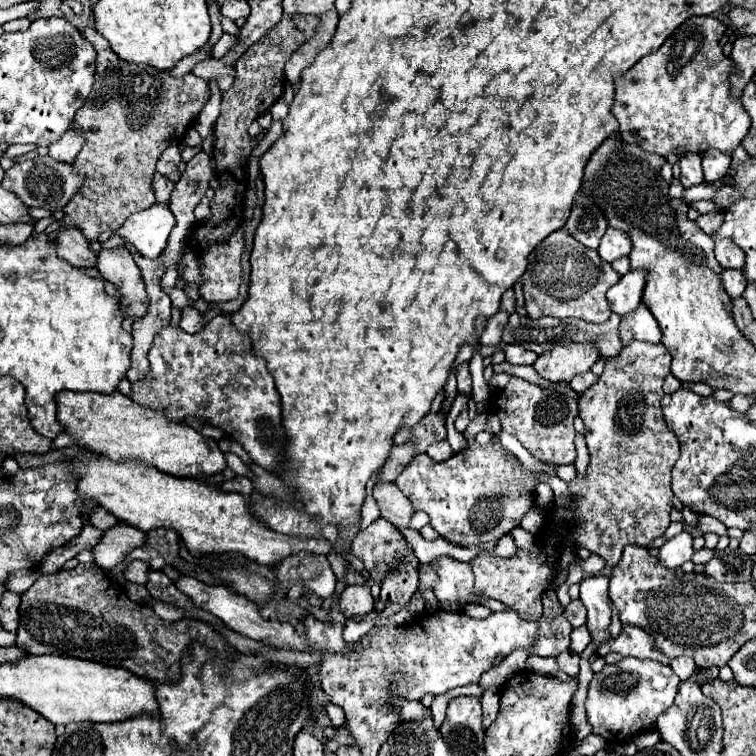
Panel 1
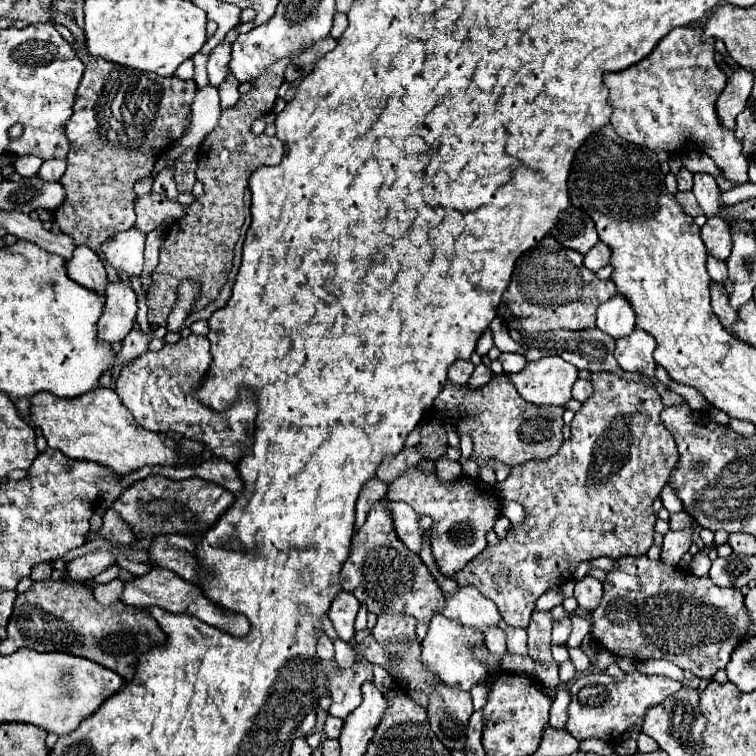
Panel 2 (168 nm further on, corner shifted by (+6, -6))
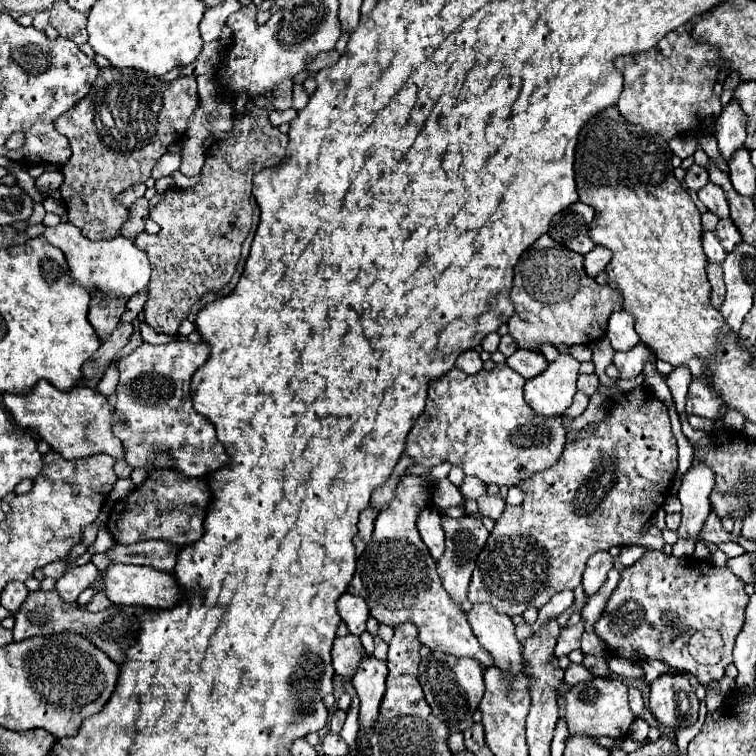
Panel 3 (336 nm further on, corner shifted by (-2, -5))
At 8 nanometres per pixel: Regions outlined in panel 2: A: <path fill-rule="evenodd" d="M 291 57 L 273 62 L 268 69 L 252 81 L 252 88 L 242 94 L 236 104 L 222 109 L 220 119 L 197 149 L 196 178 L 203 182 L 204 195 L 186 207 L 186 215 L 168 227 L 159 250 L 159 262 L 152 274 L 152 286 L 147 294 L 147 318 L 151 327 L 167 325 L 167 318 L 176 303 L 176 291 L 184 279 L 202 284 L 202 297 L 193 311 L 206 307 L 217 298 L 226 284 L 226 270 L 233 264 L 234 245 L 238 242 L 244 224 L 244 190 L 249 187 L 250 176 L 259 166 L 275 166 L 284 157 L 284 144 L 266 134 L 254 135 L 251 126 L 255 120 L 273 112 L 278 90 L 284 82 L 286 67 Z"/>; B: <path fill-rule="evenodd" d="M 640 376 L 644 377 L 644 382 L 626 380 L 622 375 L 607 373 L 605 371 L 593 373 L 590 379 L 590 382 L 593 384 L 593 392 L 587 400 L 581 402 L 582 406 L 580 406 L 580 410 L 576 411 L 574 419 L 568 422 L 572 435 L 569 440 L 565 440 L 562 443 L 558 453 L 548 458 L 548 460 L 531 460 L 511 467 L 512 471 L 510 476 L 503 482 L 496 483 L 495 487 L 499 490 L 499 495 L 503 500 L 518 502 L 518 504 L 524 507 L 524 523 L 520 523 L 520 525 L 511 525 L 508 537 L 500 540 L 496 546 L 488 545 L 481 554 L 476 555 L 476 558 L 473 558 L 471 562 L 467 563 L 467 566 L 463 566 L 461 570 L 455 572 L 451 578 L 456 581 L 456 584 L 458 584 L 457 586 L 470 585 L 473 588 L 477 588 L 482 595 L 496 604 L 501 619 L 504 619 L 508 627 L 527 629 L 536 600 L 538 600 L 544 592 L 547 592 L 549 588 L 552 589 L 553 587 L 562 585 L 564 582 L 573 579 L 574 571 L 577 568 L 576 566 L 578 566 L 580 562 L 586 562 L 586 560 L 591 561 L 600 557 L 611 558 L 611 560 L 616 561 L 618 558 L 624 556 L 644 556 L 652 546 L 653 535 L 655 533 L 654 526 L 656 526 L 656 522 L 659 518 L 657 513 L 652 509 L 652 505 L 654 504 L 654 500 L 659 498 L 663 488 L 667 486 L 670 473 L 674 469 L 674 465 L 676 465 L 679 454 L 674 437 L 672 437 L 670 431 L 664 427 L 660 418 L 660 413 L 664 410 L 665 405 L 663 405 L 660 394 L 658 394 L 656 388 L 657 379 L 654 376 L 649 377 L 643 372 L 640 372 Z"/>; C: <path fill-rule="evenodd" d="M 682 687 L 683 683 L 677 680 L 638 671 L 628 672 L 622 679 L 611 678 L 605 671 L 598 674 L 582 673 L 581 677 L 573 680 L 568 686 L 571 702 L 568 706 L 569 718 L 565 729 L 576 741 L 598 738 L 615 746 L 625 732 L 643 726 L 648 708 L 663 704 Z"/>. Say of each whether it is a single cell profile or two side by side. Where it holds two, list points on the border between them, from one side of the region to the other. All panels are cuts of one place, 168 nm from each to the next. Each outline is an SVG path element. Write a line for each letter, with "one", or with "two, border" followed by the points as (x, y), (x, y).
A: one
B: one
C: one

